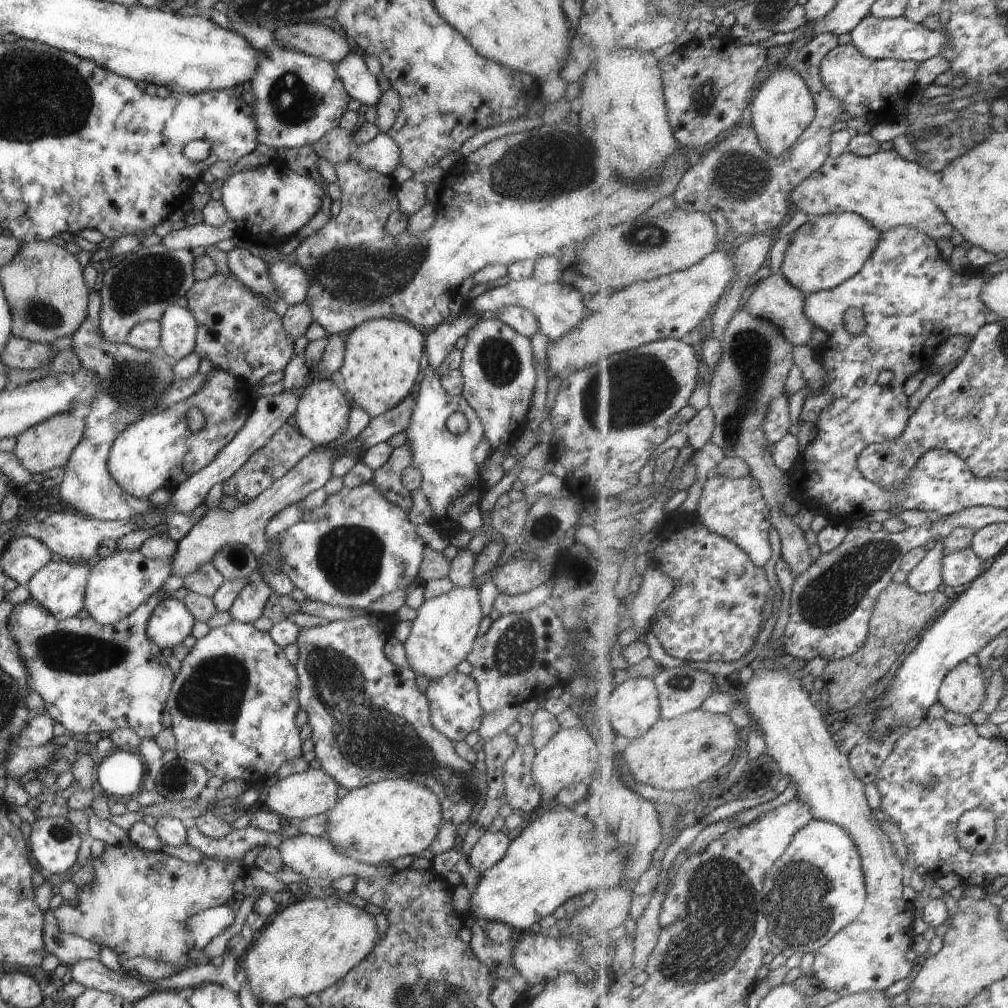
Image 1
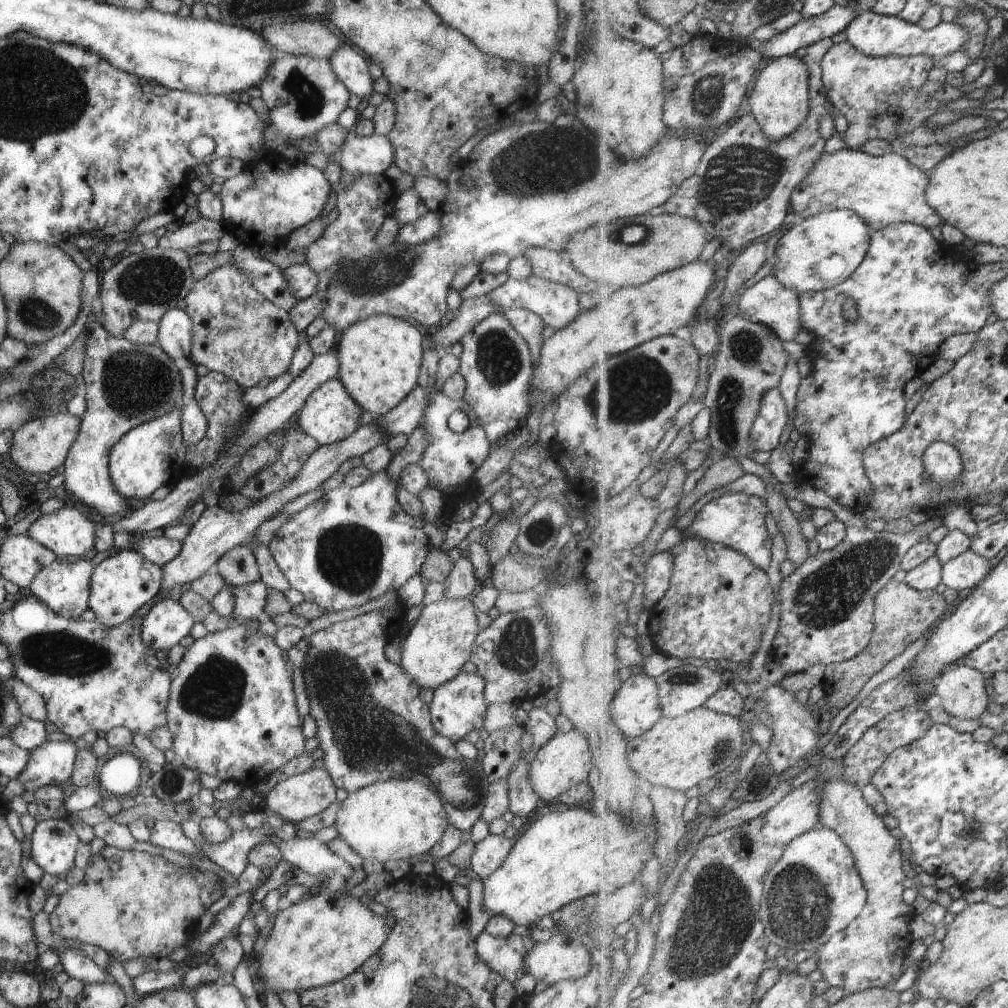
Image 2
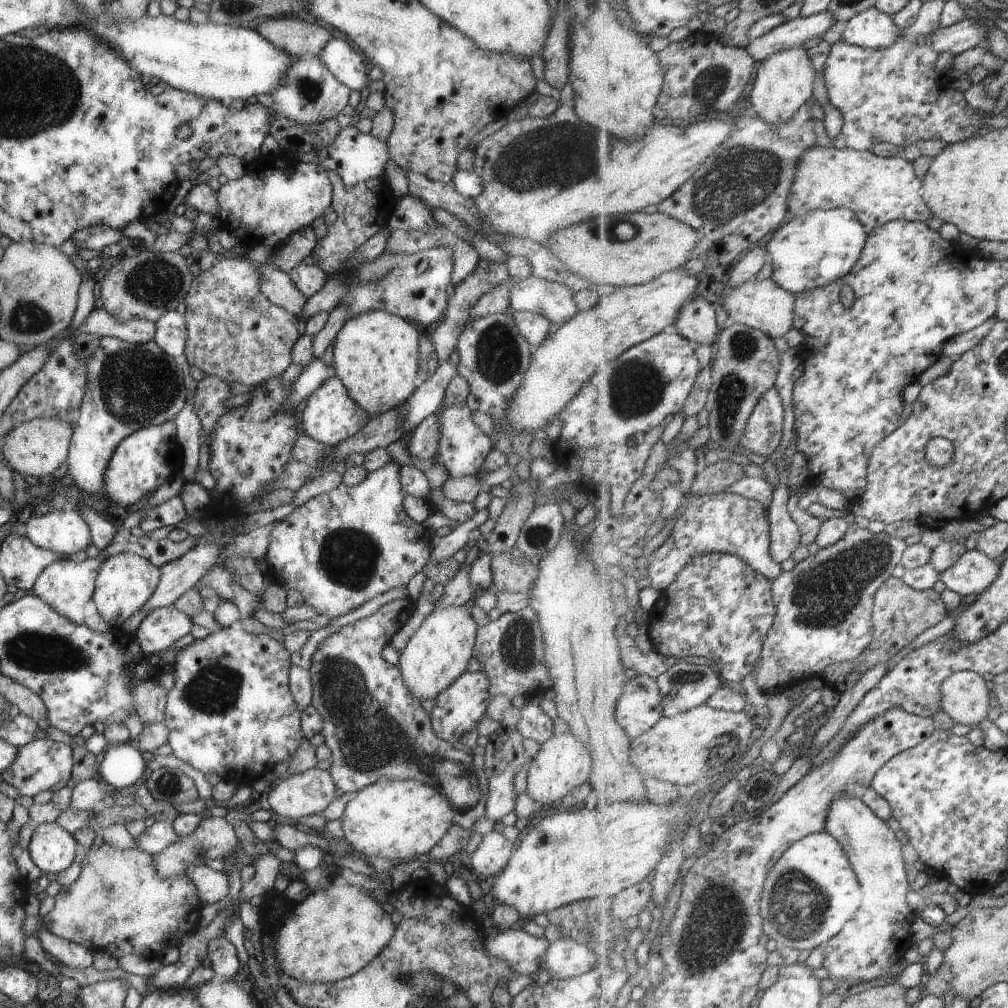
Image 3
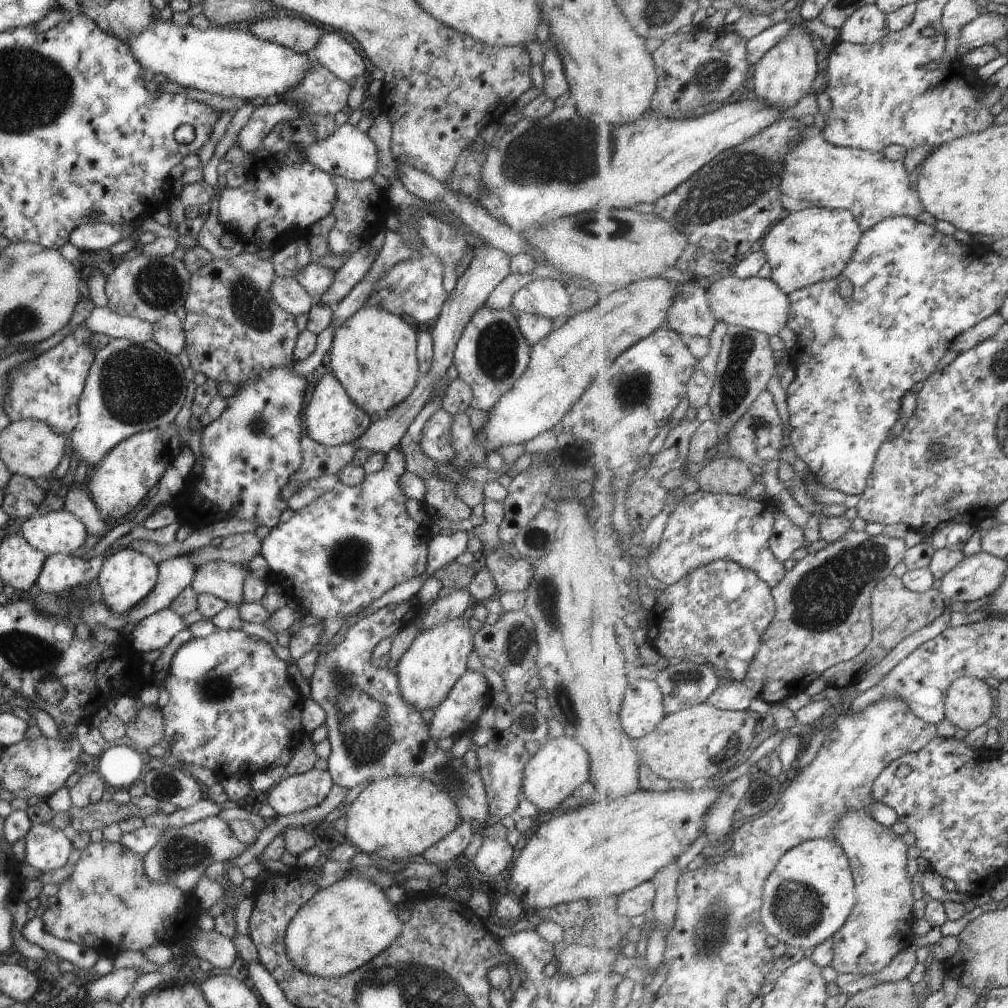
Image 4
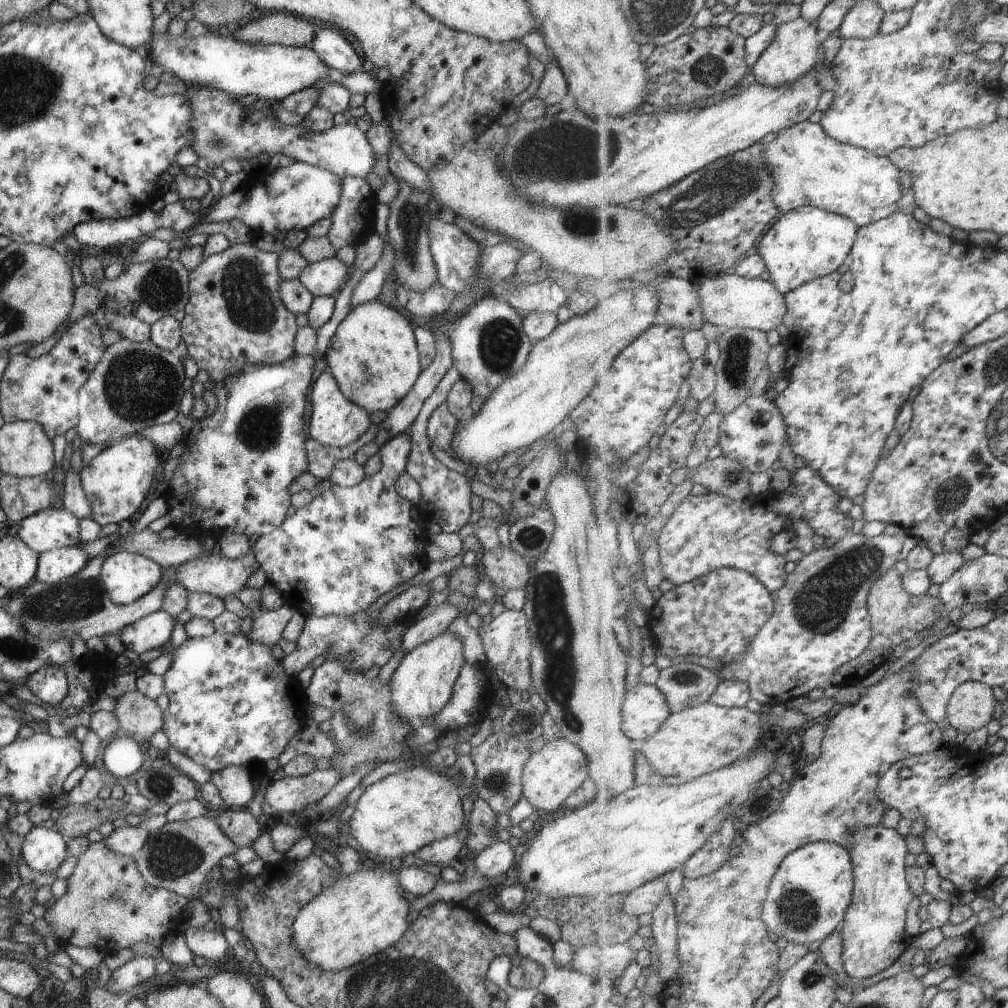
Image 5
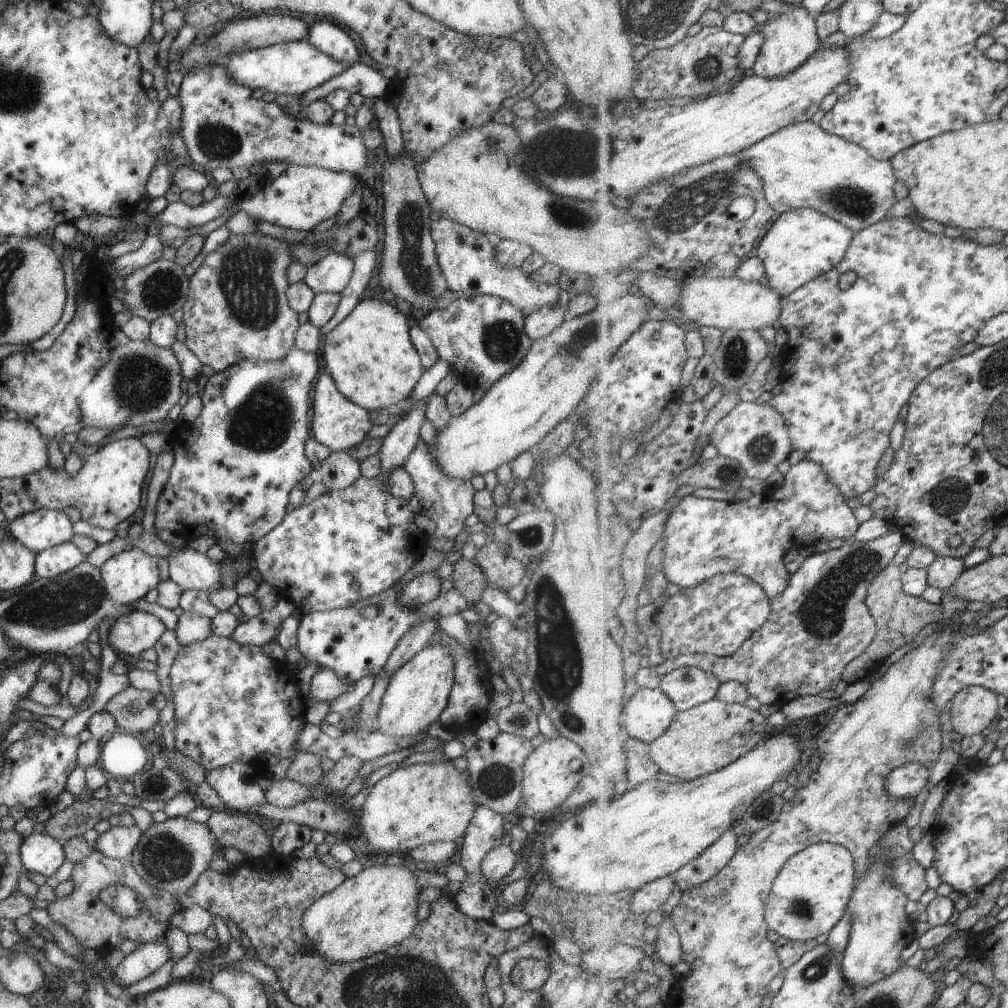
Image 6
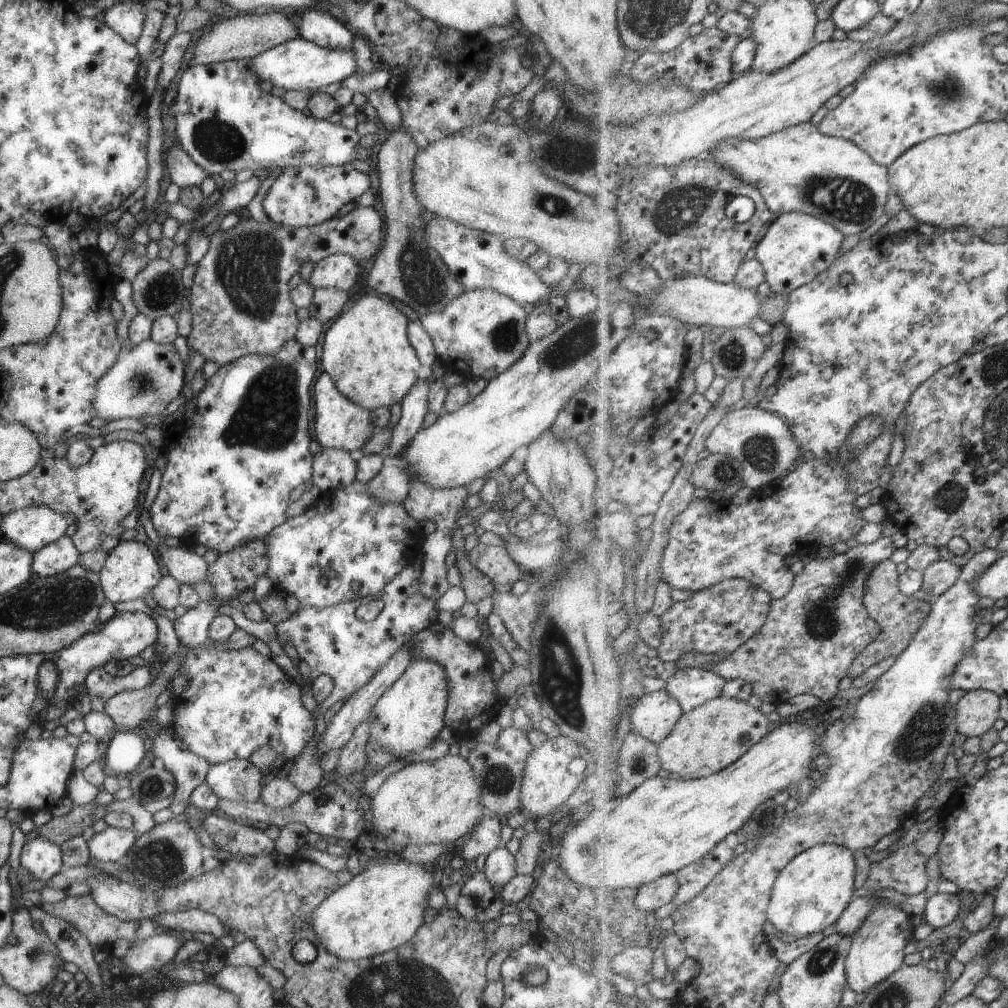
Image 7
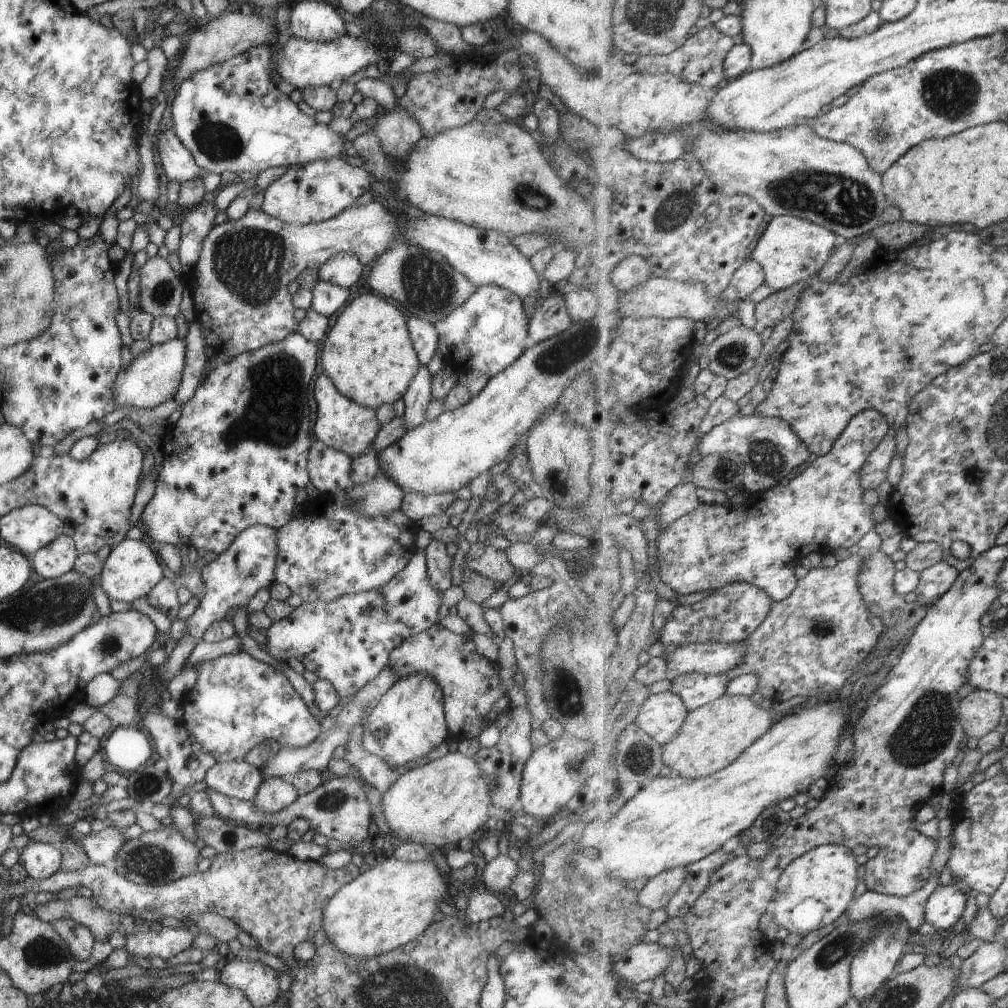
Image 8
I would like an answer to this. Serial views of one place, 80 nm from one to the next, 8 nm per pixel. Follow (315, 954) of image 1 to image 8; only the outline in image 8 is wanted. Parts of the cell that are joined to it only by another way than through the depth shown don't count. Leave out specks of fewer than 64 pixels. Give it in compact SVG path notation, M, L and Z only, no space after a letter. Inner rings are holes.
M389 857L338 888L323 907L322 931L347 956L377 956L417 938L431 924L447 885L430 858L405 862Z

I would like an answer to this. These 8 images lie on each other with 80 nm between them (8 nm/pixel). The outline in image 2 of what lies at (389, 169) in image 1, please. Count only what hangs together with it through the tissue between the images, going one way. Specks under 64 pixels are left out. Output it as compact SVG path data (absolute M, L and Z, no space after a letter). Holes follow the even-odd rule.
M348 132L340 147L327 159L340 166L340 183L349 187L358 176L383 174L392 164L392 158L393 145L386 135L373 132L360 137L355 132Z

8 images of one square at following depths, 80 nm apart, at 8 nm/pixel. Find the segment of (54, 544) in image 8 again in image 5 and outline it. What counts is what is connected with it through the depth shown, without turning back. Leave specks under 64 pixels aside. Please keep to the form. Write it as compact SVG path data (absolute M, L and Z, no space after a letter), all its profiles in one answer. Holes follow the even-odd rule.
M72 545L41 553L34 579L51 585L82 569L89 558L76 547Z

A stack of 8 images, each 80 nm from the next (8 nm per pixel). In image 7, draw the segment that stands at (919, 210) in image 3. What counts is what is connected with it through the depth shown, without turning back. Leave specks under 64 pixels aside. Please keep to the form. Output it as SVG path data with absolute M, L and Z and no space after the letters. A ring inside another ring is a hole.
M811 122L757 140L731 139L708 154L703 154L701 158L715 161L717 165L729 169L748 185L755 184L771 212L779 216L792 212L811 214L833 224L847 237L871 228L877 218L885 214L885 204L892 193L889 167L877 164L865 149L859 148L854 142L823 134Z

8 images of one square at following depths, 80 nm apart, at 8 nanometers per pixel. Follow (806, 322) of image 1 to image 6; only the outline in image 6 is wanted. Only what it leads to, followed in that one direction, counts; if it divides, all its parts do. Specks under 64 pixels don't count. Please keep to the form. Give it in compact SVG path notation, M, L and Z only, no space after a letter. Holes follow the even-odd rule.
M738 275L733 277L691 277L683 281L679 316L702 326L712 326L722 332L728 329L760 330L764 327L777 328L783 310L783 297L769 285L746 282Z

